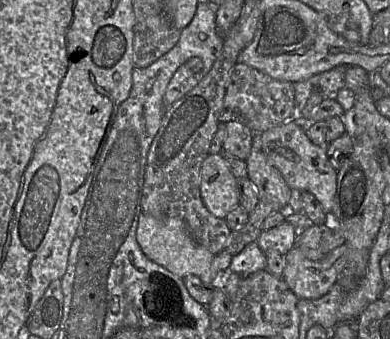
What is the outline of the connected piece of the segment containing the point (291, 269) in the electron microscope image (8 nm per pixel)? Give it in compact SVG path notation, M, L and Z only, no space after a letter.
M345 243L319 261L304 256L295 245L285 255L283 279L299 299L318 299L327 294L337 282L347 261Z

